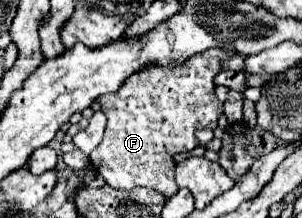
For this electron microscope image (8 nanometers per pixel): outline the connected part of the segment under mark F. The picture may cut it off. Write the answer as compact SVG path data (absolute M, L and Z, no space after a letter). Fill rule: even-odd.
M205 51L203 55L195 55L195 59L187 59L183 67L147 67L147 71L131 75L131 79L127 79L127 83L115 95L103 95L103 99L99 99L101 111L107 115L107 127L103 141L91 151L89 161L93 169L107 181L107 185L115 189L151 187L165 197L173 197L177 193L179 187L173 179L173 155L193 151L199 145L195 137L197 129L217 129L217 119L223 115L223 103L215 95L213 77L221 71L221 63L231 57L235 55L223 55L223 51Z

